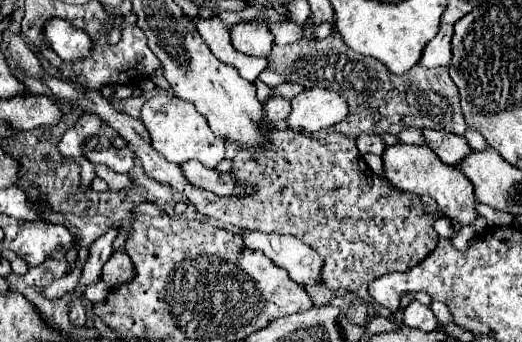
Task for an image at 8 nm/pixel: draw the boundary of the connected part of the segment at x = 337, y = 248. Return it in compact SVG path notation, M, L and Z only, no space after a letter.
M100 91L80 93L75 105L108 123L126 139L128 149L132 149L142 161L148 177L178 189L200 213L222 223L238 225L240 229L294 235L302 243L310 245L324 259L320 283L332 291L354 291L382 317L390 315L390 311L368 295L368 283L388 273L408 271L424 261L438 243L438 233L432 227L438 213L426 211L418 195L392 187L384 177L372 173L356 147L356 139L350 135L332 131L326 137L312 137L292 133L290 129L274 131L270 139L272 147L268 151L256 159L238 151L232 159L232 179L242 187L248 185L252 193L220 197L190 187L188 181L180 177L178 165L164 161L160 153L152 153L142 121L116 111Z

